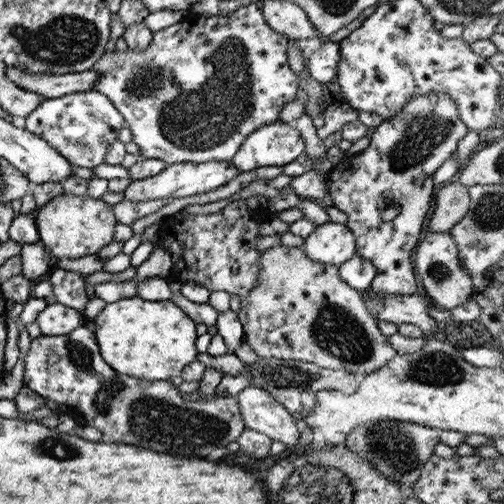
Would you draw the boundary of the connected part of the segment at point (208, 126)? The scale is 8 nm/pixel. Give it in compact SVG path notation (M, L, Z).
M249 2L246 5L240 6L240 9L235 10L231 15L200 16L200 18L192 23L181 20L174 23L173 26L167 26L163 30L152 32L149 48L145 48L143 52L129 49L125 50L125 52L118 52L116 50L113 50L113 52L105 51L105 54L90 68L91 71L95 71L99 75L93 89L107 97L124 118L124 124L131 133L131 140L139 148L140 160L142 160L142 157L143 160L154 159L163 162L165 165L175 165L185 162L200 164L212 161L229 161L237 153L239 146L241 146L244 138L249 133L257 130L260 126L277 121L280 108L295 98L295 93L298 89L298 80L287 65L286 50L288 41L285 36L274 32L269 26L265 25L265 18L261 9L255 3Z

